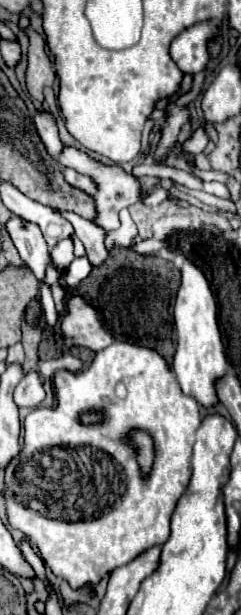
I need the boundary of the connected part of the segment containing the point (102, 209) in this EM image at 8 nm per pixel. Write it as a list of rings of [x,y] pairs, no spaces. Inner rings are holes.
[[[64,147],[62,155],[60,155],[60,163],[64,167],[72,167],[72,169],[76,169],[76,171],[80,171],[84,175],[92,175],[92,179],[96,179],[96,185],[100,187],[100,195],[96,195],[96,217],[92,219],[92,223],[100,225],[106,231],[114,231],[114,229],[120,227],[120,221],[118,221],[120,209],[130,207],[136,201],[140,201],[140,191],[144,191],[144,189],[140,187],[138,179],[132,173],[126,173],[120,167],[102,165],[102,163],[90,159],[86,153],[82,153],[78,149],[72,149],[72,147]]]

